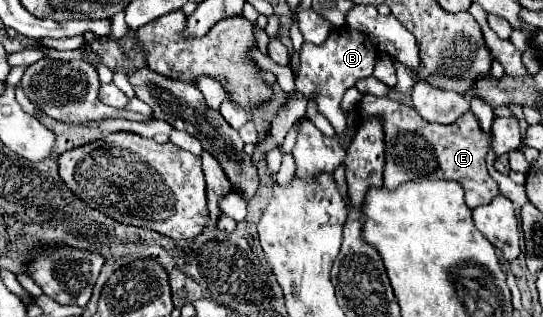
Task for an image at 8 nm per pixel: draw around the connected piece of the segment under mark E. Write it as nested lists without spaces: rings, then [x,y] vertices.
[[[363,96],[359,104],[361,120],[379,118],[385,132],[385,188],[395,190],[407,180],[455,180],[465,190],[465,202],[473,210],[483,206],[499,194],[497,182],[489,176],[485,166],[485,154],[491,138],[481,130],[477,118],[467,112],[453,124],[433,124],[397,100],[385,100],[375,96]]]

